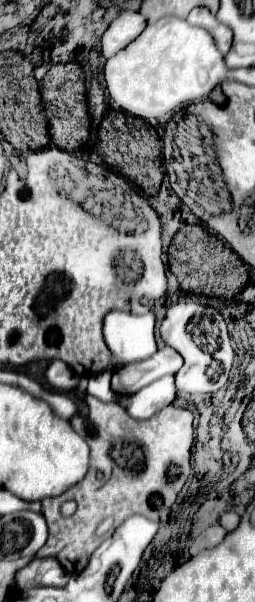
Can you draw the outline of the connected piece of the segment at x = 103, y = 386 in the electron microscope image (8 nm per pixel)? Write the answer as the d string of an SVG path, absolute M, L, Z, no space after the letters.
M106 370L106 372L100 372L96 376L90 376L88 380L88 388L86 392L104 400L104 402L112 402L112 400L118 400L118 394L112 390L110 386L110 380L112 380L112 374L114 370Z

